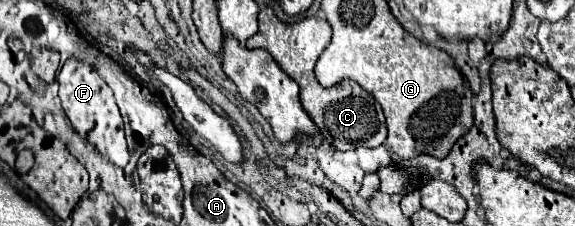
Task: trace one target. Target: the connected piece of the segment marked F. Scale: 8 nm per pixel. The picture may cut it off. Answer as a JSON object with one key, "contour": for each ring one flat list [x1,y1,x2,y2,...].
{"contour":[[68,58,64,66,60,68,56,80,60,82,60,100,66,116,70,118,74,130,86,138,92,146,98,148,102,156,106,156,110,162,114,162,118,168,124,168,128,164,128,148,124,138,124,122,120,116,120,110,114,102,114,94,110,86,98,76,98,72,76,58]]}

